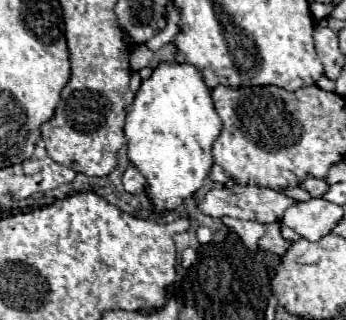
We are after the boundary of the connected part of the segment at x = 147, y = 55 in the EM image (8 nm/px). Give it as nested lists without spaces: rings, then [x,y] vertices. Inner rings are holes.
[[[134,46],[132,48],[132,54],[130,54],[130,66],[132,66],[132,70],[144,68],[150,60],[152,60],[152,52],[146,46]]]

